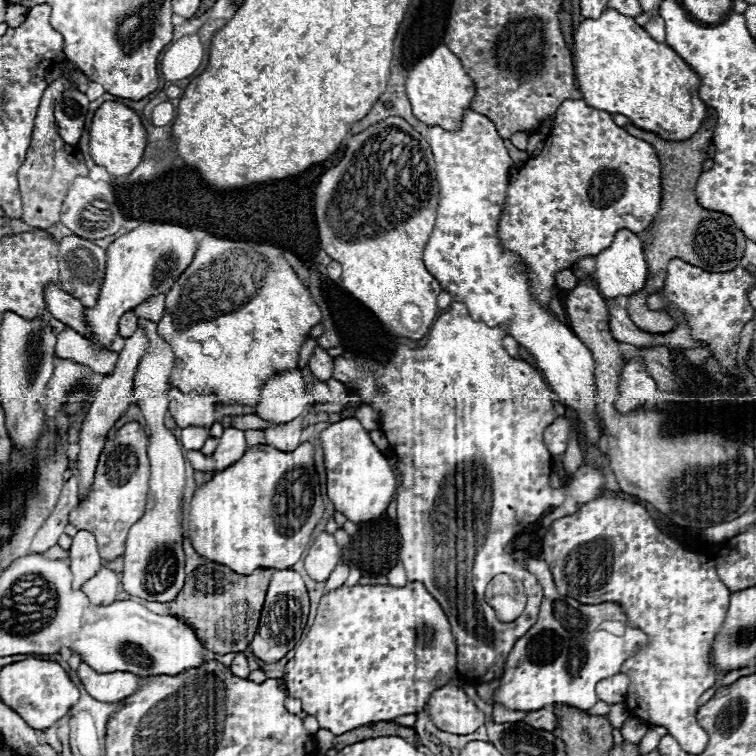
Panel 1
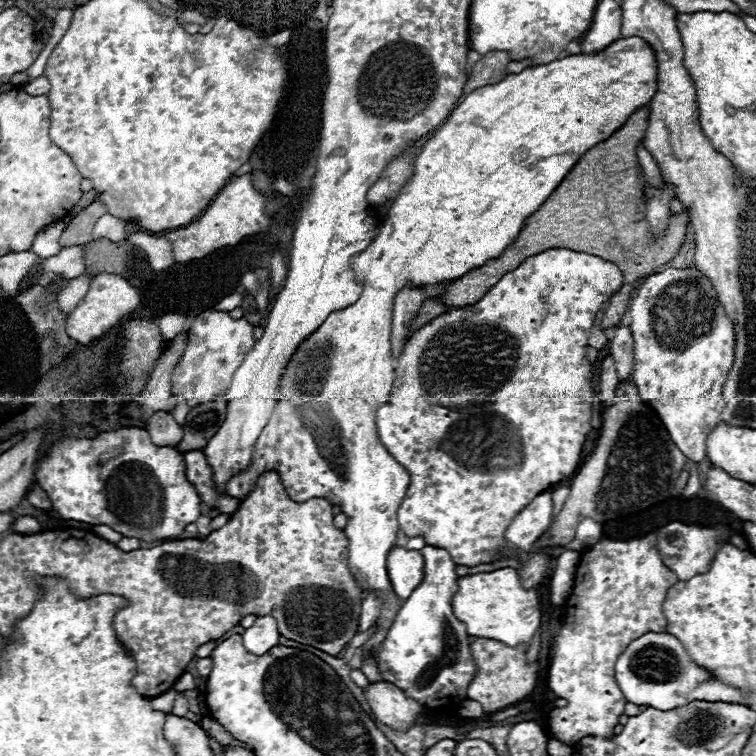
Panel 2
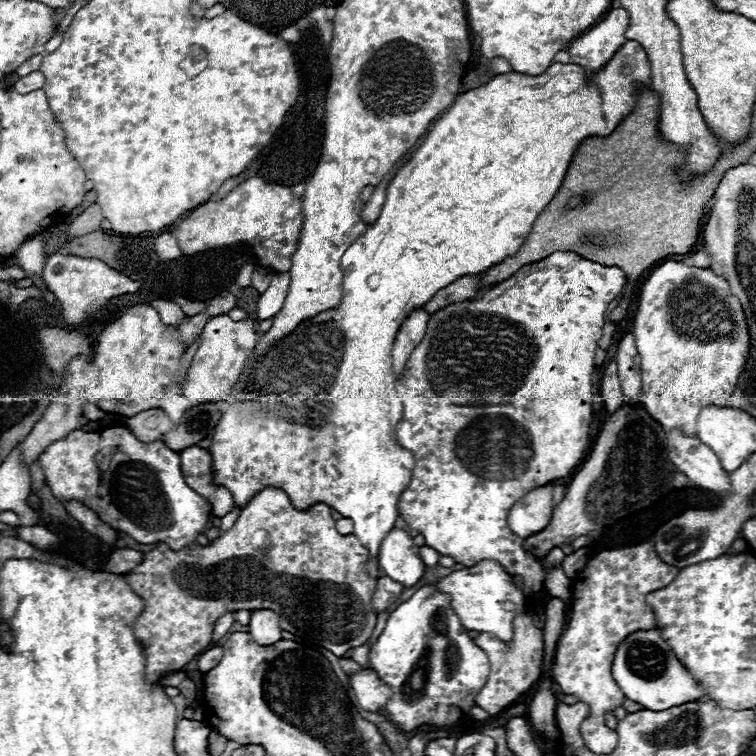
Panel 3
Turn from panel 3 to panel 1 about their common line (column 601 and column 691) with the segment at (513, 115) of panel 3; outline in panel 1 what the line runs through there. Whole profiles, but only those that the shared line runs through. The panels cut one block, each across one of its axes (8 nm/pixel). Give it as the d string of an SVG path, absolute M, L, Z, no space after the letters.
M608 8L600 18L586 18L578 26L574 32L574 70L578 88L592 108L610 114L624 114L634 126L654 132L662 140L688 140L706 118L706 104L698 96L700 78L692 72L692 68L668 44L652 40L650 34L634 22L634 18L622 16L616 10Z

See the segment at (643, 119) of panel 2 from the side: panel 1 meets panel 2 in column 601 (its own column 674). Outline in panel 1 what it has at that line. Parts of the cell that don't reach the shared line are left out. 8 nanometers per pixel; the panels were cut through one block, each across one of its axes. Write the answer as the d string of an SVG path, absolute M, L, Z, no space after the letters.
M710 110L702 128L692 138L688 138L684 142L662 140L652 132L636 128L634 124L624 126L624 130L628 134L632 134L640 140L646 140L654 146L654 150L658 154L658 160L660 160L660 166L662 166L660 210L654 216L654 222L650 224L650 228L646 228L640 234L642 240L644 240L644 256L646 256L646 264L648 264L648 278L646 278L644 288L628 298L628 314L630 314L632 322L640 330L650 332L650 334L664 334L664 332L670 332L676 326L674 318L666 310L648 310L648 306L646 306L646 298L664 288L666 266L672 258L682 258L688 264L700 266L700 268L710 270L710 272L728 272L728 270L734 270L744 256L746 238L736 228L736 224L732 224L732 218L728 218L726 214L702 208L696 202L696 196L694 196L694 186L696 186L698 176L702 174L702 164L708 160L708 146L712 144L714 126L716 126L714 110Z

